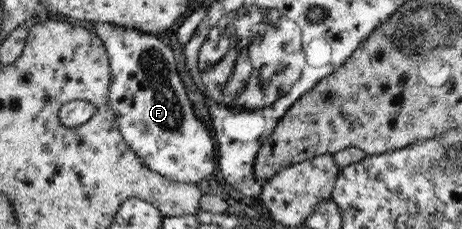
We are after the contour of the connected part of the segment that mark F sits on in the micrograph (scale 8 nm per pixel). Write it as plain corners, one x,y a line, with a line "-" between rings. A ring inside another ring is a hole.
91,22
95,27
94,35
101,40
101,44
105,47
106,56
109,61
110,66
110,85
108,90
108,107
114,112
114,126
123,137
123,140
131,147
131,150
140,158
140,161
153,172
158,175
164,176
165,178
171,179
172,181
178,183
196,183
198,185
204,186
205,182
213,175
216,170
215,168
215,156
217,155
216,145
213,140
209,137
209,132
207,128
201,124
201,122
193,114
191,109
191,103
185,95
185,90
183,89
183,84
177,75
177,70
175,69
175,60
173,59
173,53
171,49
163,42
161,42
155,36
149,33
139,33
137,30
132,28
125,28
124,26
115,26
114,24
107,24
106,22

